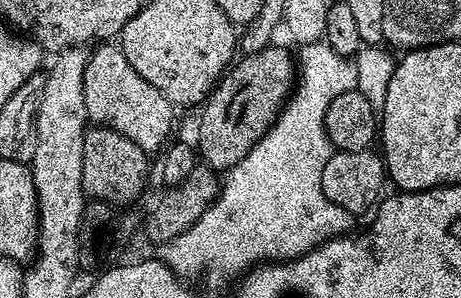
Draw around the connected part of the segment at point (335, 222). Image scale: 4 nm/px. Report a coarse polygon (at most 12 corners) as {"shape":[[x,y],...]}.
{"shape":[[302,44],[279,118],[158,248],[234,280],[357,223],[321,189],[323,128],[357,69]]}

